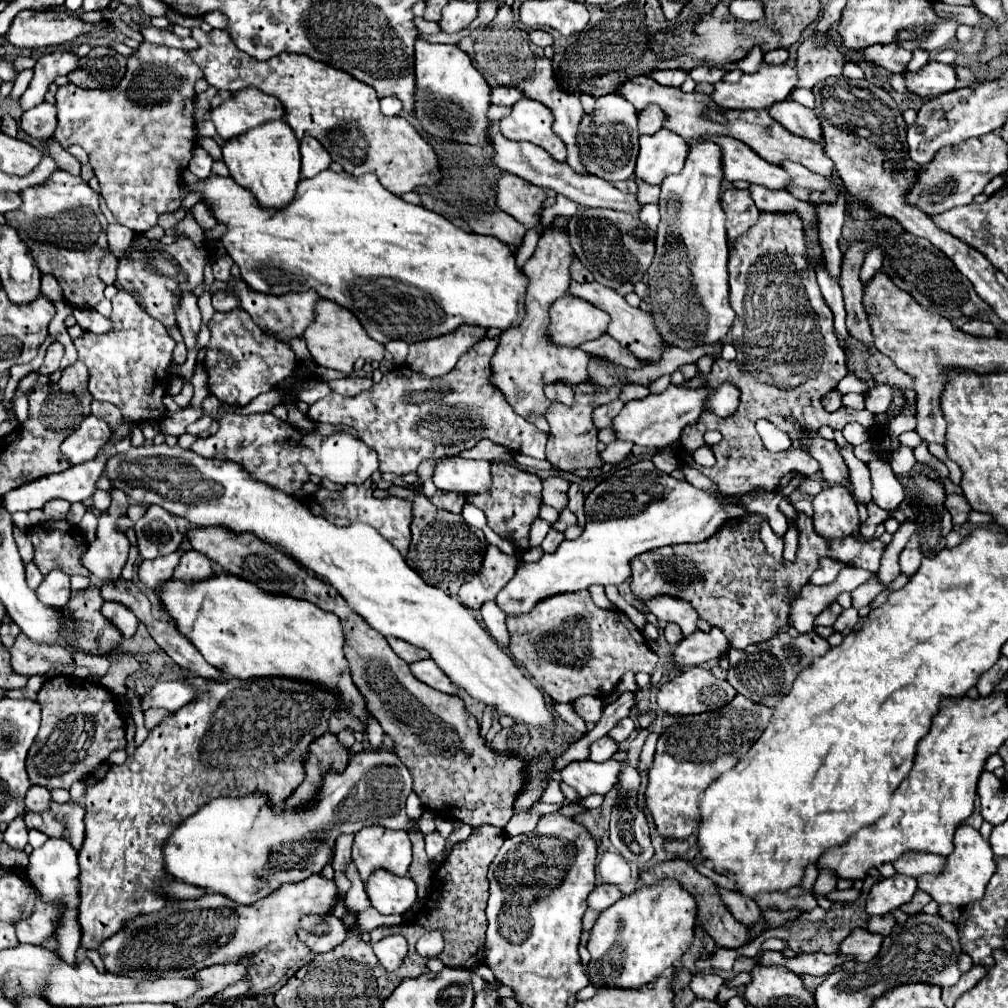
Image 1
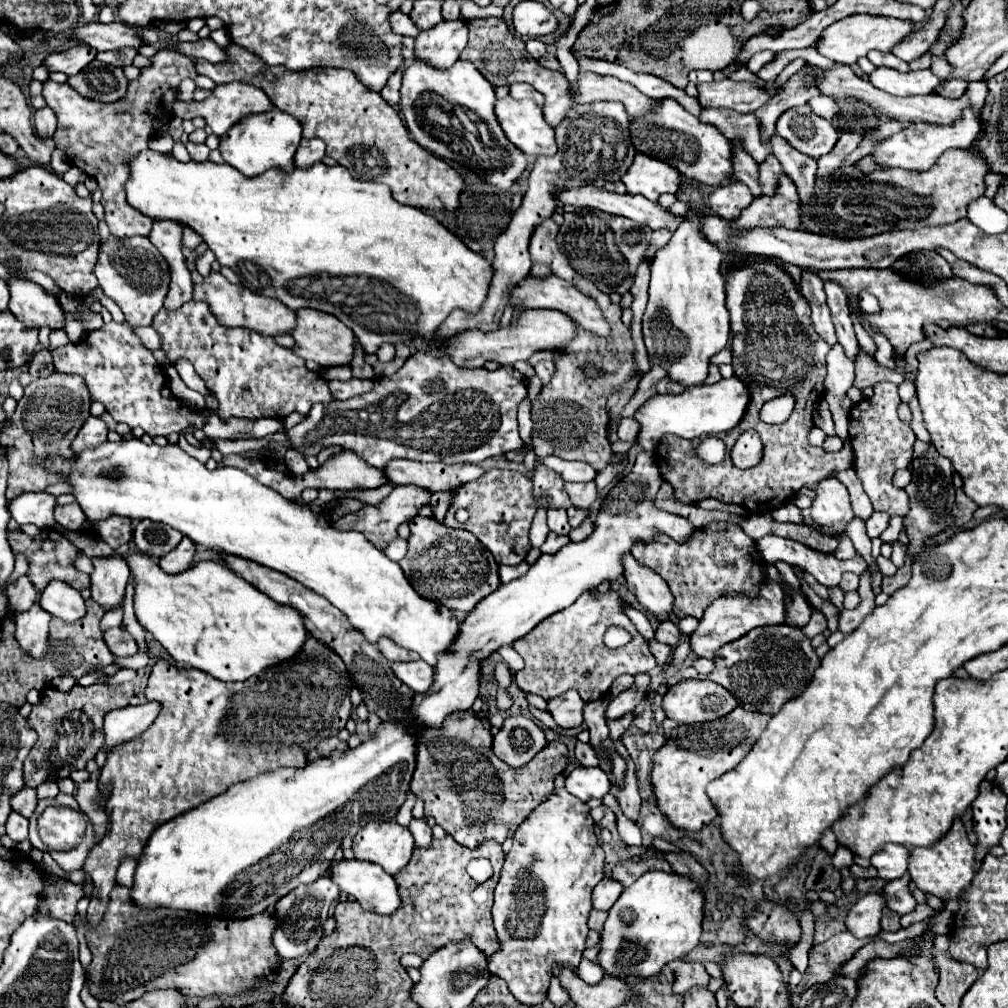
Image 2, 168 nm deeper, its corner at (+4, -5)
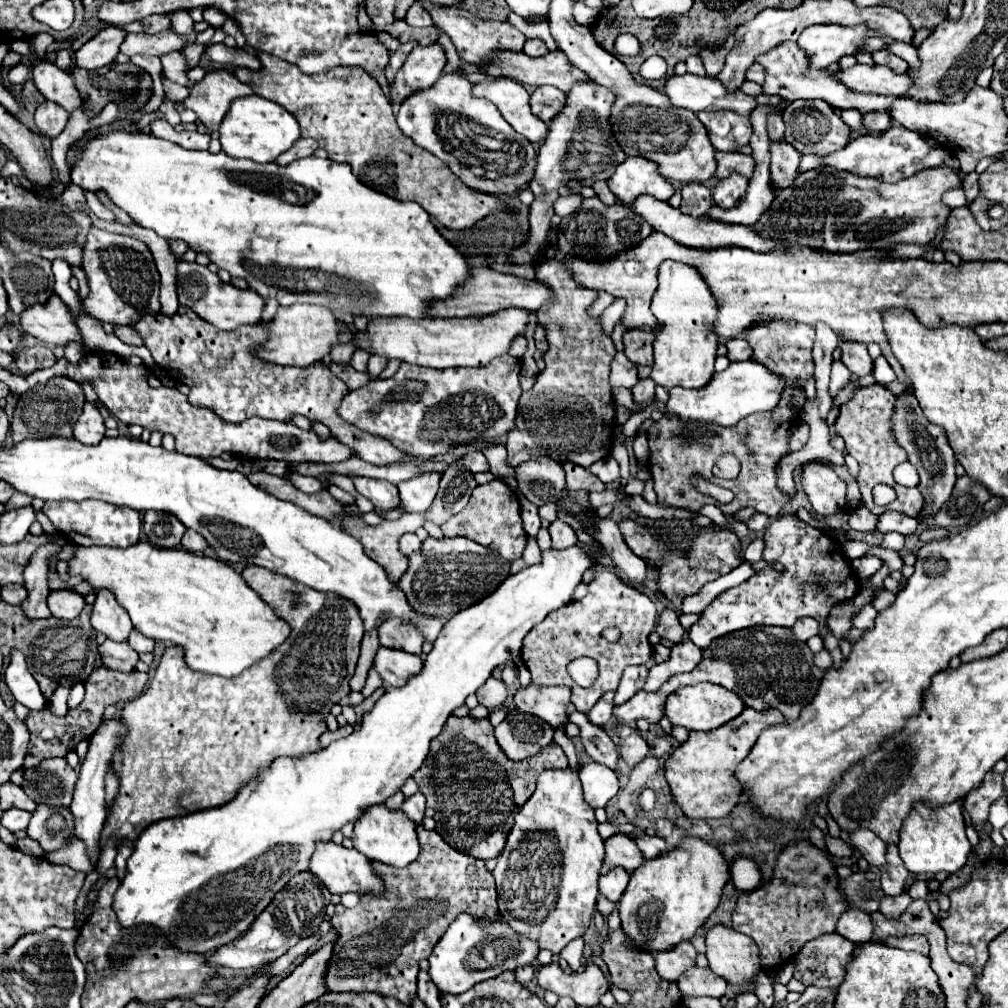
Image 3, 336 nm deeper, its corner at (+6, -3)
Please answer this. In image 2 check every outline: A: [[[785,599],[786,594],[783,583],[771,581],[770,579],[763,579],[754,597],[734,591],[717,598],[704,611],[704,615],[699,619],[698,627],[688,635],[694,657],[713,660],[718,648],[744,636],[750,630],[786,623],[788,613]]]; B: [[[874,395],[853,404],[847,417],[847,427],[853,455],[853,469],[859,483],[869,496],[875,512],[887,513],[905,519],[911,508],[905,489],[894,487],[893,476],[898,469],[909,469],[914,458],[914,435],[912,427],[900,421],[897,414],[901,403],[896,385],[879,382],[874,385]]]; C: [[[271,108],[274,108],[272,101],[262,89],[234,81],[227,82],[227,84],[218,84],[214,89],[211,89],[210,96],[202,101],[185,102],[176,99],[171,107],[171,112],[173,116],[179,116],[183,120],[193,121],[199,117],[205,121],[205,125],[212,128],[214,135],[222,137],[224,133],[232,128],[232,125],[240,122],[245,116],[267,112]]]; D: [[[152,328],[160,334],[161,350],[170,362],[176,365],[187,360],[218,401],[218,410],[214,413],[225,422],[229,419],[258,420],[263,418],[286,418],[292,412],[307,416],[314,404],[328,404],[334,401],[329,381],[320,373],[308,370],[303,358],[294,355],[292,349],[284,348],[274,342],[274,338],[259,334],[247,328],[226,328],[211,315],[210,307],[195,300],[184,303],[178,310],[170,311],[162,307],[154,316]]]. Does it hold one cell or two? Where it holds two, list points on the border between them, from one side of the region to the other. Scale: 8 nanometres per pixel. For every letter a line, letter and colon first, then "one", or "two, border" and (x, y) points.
A: one
B: one
C: one
D: one

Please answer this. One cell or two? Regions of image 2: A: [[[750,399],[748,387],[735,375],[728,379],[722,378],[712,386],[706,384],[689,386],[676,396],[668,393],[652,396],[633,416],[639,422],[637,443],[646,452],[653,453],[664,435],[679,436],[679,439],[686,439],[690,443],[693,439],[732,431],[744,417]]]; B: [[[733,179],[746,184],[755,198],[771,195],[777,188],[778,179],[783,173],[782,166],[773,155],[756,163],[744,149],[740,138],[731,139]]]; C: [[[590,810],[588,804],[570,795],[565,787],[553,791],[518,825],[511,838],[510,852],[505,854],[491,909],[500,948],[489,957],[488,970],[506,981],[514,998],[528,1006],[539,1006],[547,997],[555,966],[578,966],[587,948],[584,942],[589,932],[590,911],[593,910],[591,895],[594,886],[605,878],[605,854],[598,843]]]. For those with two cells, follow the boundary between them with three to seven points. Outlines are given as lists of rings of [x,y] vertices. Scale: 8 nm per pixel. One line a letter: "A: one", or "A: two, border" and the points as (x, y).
A: one
B: two, border (759, 163), (757, 165), (758, 183), (763, 194)
C: one

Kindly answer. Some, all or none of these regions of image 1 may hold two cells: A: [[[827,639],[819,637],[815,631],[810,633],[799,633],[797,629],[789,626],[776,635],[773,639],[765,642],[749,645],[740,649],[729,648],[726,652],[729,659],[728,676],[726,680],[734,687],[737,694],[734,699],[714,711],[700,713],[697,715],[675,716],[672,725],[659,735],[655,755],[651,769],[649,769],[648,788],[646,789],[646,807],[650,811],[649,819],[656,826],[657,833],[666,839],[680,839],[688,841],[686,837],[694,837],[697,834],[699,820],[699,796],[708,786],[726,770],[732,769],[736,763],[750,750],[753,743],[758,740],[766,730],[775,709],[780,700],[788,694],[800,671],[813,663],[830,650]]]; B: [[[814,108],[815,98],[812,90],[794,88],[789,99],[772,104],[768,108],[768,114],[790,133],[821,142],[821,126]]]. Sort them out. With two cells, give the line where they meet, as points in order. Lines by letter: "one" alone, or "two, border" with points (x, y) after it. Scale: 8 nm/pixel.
A: two, border (737, 694), (741, 693), (755, 702), (768, 706), (772, 710)
B: two, border (789, 99), (795, 100), (799, 104), (803, 104), (813, 110)

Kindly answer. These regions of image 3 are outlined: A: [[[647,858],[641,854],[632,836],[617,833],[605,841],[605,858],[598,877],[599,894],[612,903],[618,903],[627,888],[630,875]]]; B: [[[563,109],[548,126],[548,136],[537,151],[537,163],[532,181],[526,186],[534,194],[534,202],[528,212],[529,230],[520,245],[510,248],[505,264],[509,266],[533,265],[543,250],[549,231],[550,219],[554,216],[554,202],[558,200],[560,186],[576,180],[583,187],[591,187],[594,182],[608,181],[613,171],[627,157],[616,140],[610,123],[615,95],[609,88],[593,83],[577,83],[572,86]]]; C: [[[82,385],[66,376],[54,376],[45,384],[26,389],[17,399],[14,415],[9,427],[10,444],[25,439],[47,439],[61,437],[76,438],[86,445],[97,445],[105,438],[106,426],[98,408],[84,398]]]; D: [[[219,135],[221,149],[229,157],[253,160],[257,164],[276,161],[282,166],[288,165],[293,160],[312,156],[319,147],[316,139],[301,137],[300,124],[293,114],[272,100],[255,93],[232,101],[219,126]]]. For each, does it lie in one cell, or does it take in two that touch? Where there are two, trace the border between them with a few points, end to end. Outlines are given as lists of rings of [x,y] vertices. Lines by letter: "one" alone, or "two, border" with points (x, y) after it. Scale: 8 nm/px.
A: two, border (601, 874), (613, 867), (620, 866), (629, 875)
B: one
C: two, border (87, 401), (73, 425), (73, 436)
D: two, border (301, 137), (287, 149), (274, 160)

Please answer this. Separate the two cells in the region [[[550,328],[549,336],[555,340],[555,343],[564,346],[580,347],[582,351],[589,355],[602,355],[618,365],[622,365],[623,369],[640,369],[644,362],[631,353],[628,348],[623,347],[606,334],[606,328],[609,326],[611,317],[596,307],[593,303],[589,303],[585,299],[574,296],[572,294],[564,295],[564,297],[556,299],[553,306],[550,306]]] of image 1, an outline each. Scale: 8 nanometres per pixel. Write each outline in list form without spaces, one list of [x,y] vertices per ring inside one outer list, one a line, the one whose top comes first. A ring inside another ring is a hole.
[[[572,294],[556,299],[550,306],[549,336],[555,343],[578,347],[606,334],[611,317],[585,299]]]
[[[601,335],[598,339],[587,341],[579,345],[582,351],[587,352],[589,355],[602,355],[618,365],[622,365],[623,369],[640,369],[644,362],[637,358],[634,353],[631,353],[628,348],[623,347],[613,339],[610,335]]]

